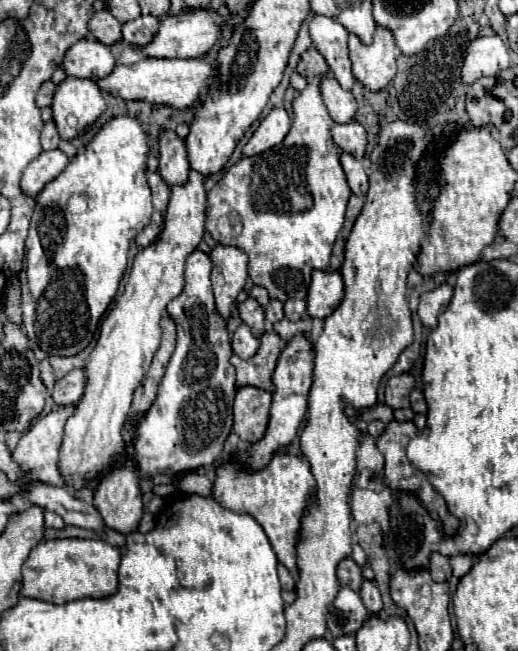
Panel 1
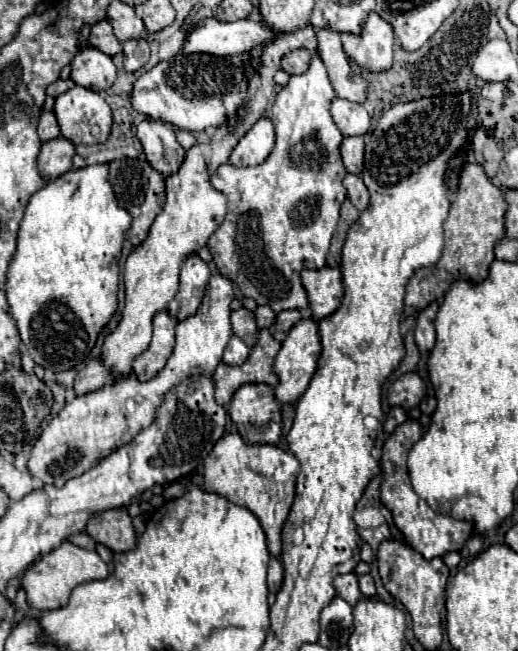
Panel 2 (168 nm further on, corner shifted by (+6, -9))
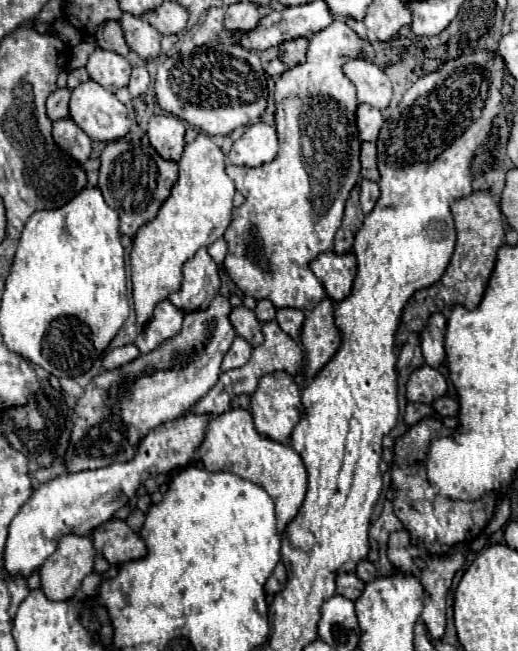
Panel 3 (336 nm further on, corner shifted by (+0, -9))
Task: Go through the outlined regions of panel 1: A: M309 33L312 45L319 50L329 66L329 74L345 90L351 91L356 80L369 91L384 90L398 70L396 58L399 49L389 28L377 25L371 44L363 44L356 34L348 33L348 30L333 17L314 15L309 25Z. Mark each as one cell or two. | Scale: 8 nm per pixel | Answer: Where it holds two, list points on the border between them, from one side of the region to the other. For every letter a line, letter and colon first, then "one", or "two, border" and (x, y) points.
A: two, border (348, 33), (347, 51), (351, 62), (352, 74), (356, 79)

